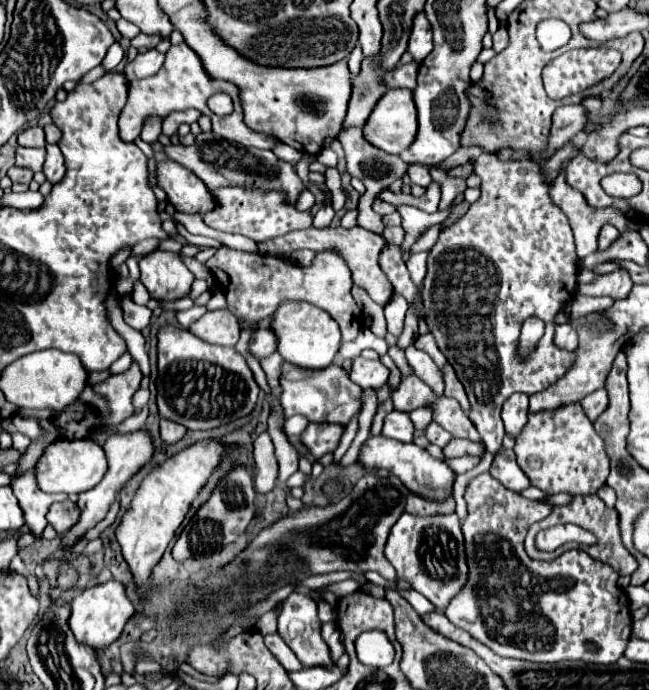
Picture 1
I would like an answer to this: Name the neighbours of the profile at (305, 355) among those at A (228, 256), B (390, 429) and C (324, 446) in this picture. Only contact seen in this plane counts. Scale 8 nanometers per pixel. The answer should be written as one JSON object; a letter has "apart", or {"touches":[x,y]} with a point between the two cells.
{"A":{"touches":[318,308]},"B":"apart","C":"apart"}

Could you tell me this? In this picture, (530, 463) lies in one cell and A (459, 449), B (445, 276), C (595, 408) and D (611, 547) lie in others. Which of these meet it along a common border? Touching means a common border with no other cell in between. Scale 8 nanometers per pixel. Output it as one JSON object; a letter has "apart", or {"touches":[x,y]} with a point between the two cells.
{"A":"apart","B":{"touches":[521,468]},"C":{"touches":[584,413]},"D":{"touches":[585,495]}}

